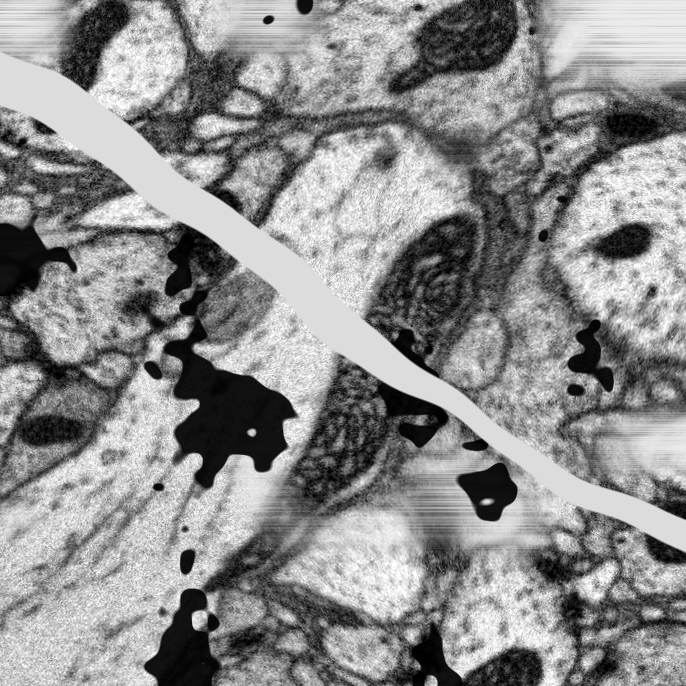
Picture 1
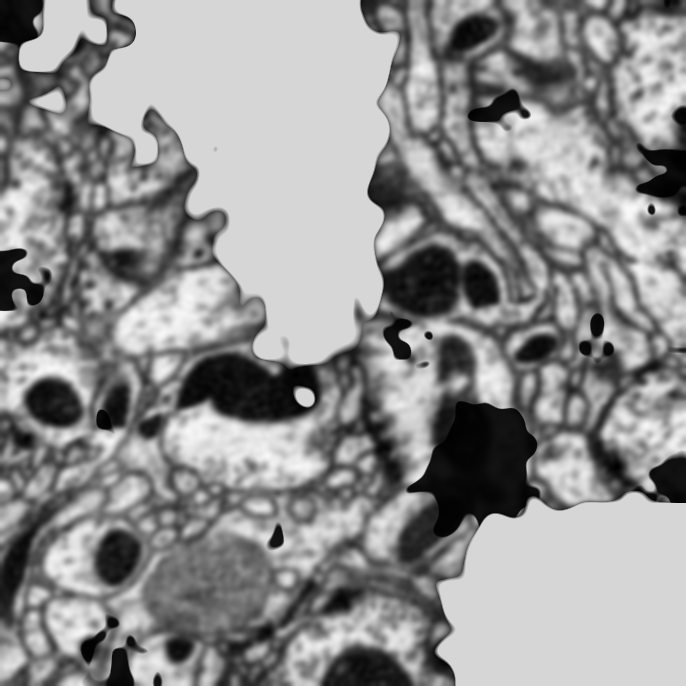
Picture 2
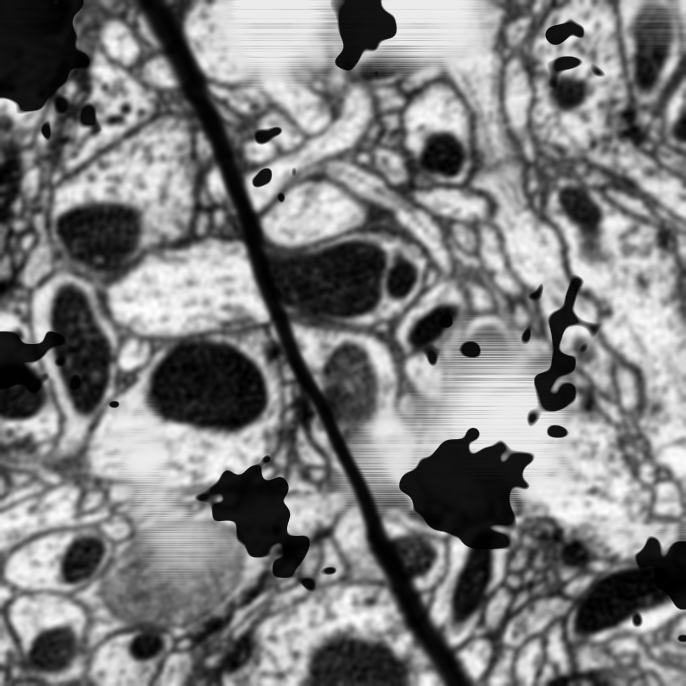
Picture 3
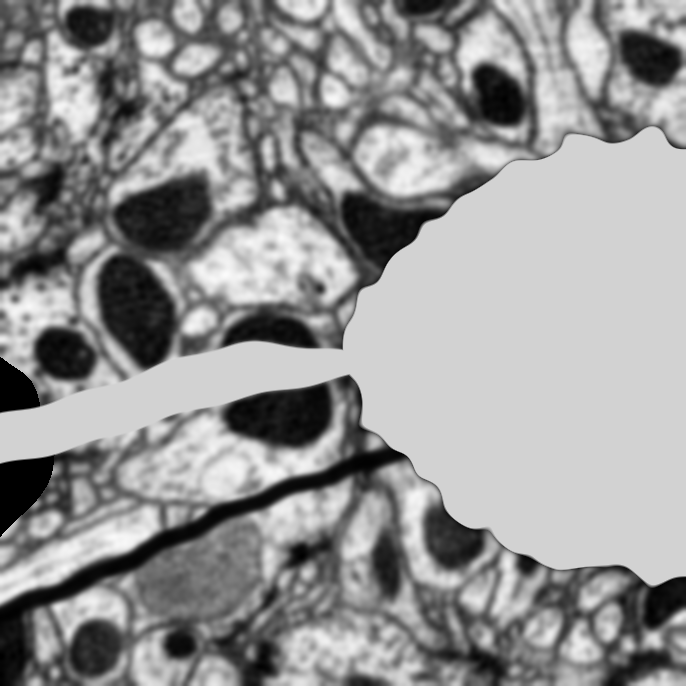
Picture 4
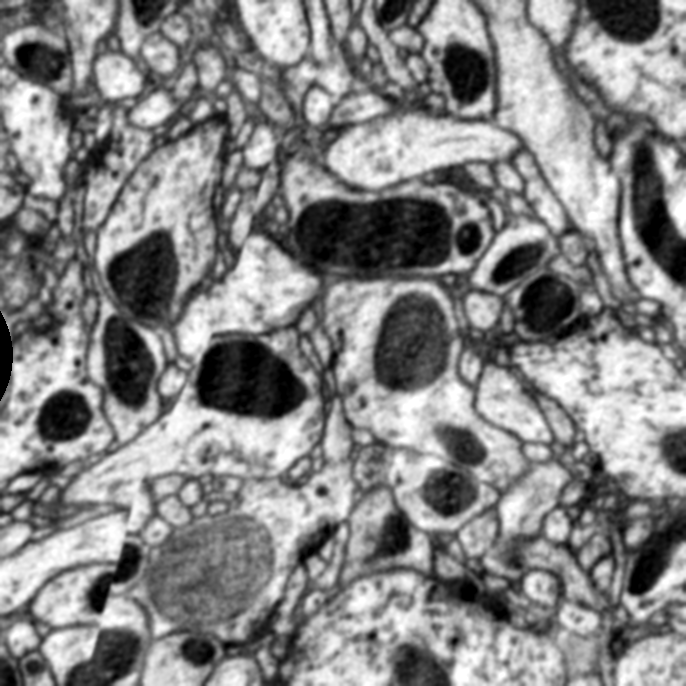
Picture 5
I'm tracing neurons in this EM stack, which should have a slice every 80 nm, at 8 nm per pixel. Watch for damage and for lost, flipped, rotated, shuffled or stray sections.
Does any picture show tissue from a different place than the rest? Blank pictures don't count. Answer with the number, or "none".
1

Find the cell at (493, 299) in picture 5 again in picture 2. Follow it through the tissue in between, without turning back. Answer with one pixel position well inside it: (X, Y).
(548, 409)

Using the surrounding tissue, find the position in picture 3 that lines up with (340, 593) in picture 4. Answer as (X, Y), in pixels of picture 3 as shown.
(331, 579)

